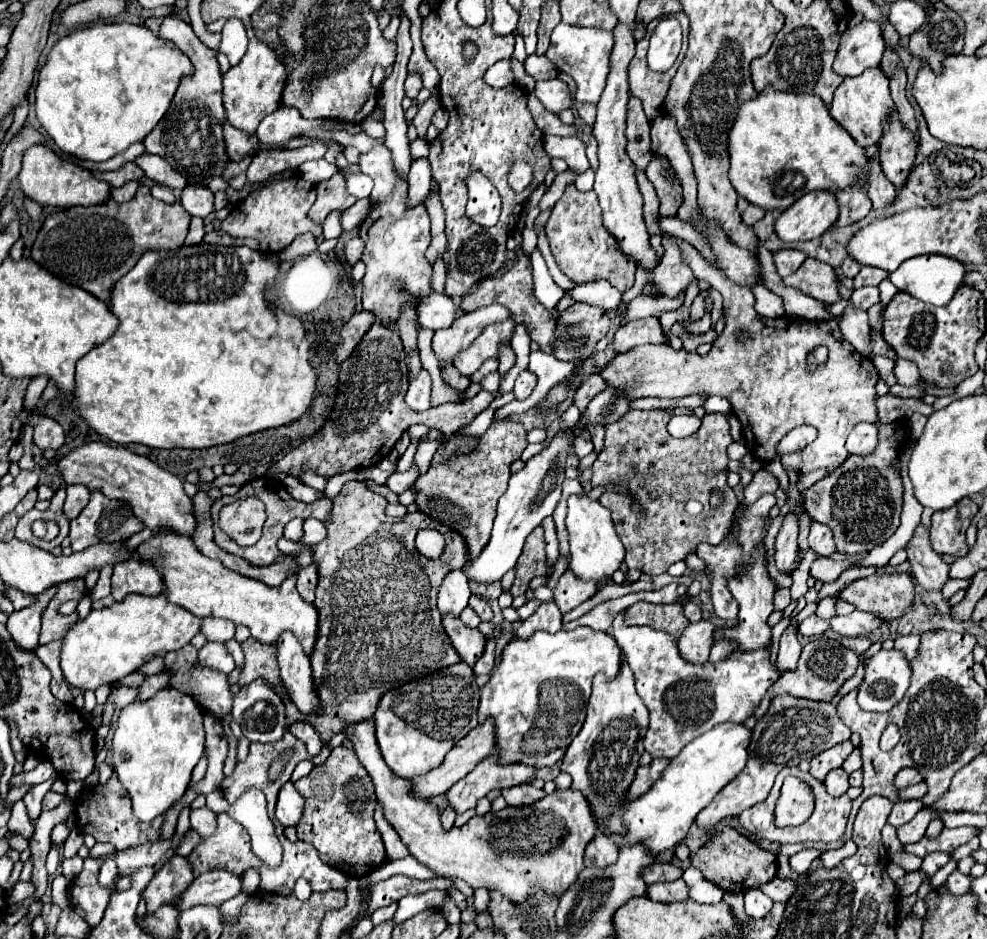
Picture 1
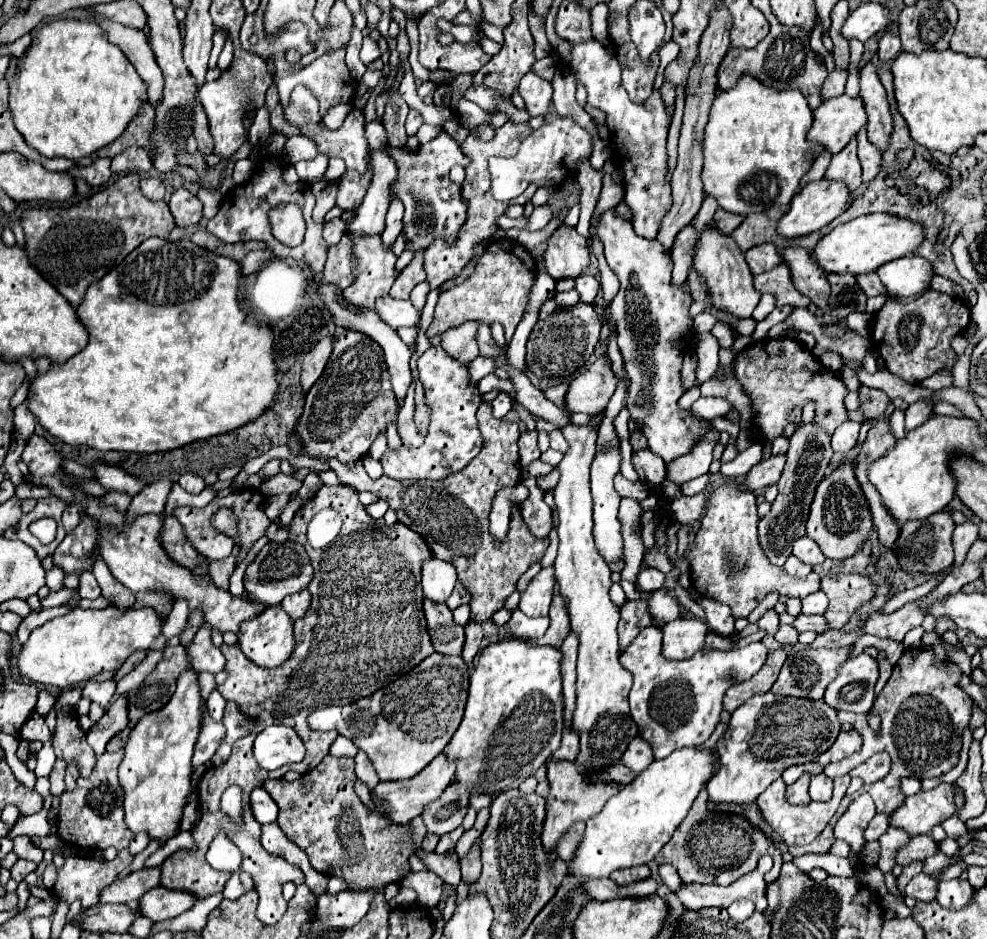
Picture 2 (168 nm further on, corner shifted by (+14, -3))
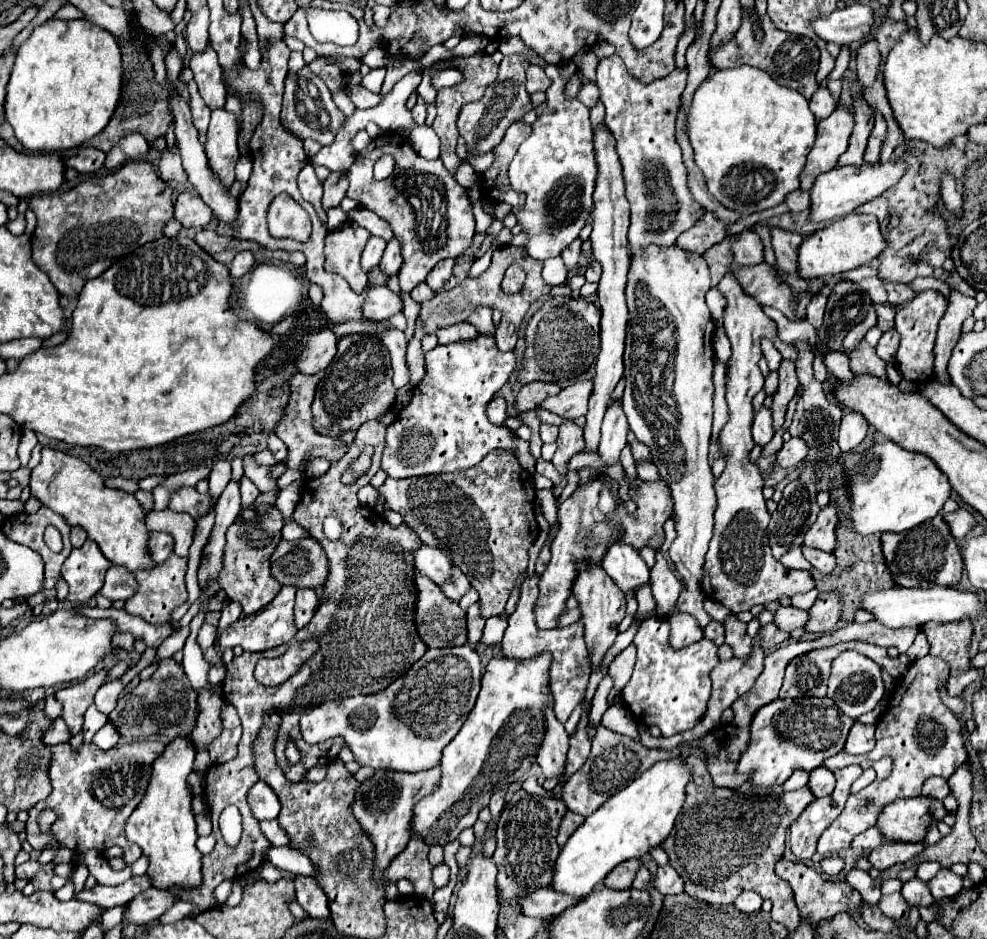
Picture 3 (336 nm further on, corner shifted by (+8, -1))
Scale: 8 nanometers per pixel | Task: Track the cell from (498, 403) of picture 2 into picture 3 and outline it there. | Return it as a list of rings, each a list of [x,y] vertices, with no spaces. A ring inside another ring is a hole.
[[[493,398],[487,404],[487,418],[493,424],[503,424],[505,422],[505,418],[507,418],[507,404],[505,404],[503,398]]]

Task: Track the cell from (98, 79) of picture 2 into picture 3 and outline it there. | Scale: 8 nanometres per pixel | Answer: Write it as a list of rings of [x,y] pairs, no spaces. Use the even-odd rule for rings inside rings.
[[[51,18],[37,26],[17,48],[3,104],[5,120],[13,126],[15,138],[29,150],[69,150],[81,146],[87,138],[93,138],[107,126],[107,118],[111,118],[115,102],[119,100],[121,74],[119,44],[111,32],[87,20]]]

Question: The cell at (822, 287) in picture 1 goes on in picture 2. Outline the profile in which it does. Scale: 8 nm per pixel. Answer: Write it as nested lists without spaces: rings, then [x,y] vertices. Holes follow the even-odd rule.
[[[781,262],[777,268],[773,268],[771,272],[765,272],[761,276],[753,278],[755,288],[765,294],[771,292],[777,296],[777,306],[783,304],[791,304],[791,306],[801,306],[807,308],[811,304],[811,300],[807,296],[803,296],[801,292],[797,292],[797,288],[793,286],[791,280],[791,270],[785,262]]]

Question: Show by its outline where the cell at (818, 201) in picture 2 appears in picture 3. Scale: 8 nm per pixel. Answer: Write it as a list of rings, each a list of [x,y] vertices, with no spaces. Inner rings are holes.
[[[889,160],[885,164],[867,164],[863,162],[861,166],[837,166],[831,172],[821,174],[811,190],[811,220],[813,222],[829,222],[837,220],[841,216],[851,214],[857,206],[881,196],[885,190],[895,186],[901,176],[905,174],[907,164],[905,162],[895,162]]]

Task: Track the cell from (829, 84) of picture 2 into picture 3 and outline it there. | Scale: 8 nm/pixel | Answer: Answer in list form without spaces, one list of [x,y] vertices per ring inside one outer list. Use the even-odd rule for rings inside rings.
[[[819,86],[817,92],[813,94],[813,98],[809,100],[809,110],[813,112],[813,116],[817,120],[823,120],[827,118],[833,110],[835,110],[835,100],[833,96],[829,94],[829,90],[825,86]]]

